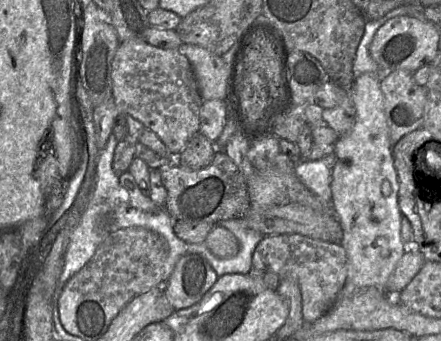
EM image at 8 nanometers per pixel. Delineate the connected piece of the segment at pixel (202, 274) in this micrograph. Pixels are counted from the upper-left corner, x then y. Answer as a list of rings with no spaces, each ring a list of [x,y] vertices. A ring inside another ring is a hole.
[[[187,254],[179,259],[164,284],[165,295],[174,311],[186,309],[198,303],[218,278],[204,257]]]

